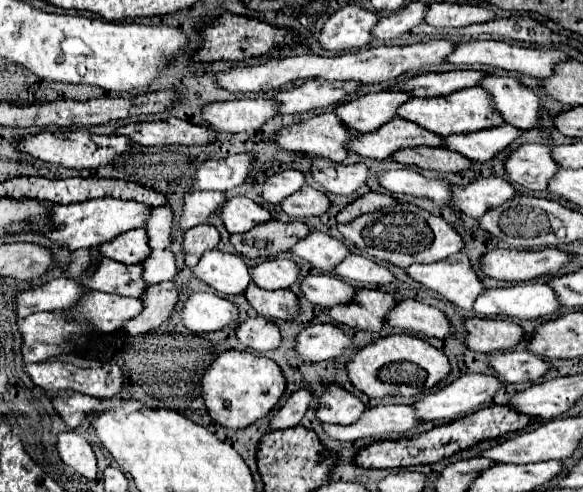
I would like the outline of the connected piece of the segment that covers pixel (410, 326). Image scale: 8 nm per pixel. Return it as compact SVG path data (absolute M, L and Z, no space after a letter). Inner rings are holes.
M401 300L397 308L389 312L387 324L433 338L445 338L451 332L451 322L439 308L417 300Z

